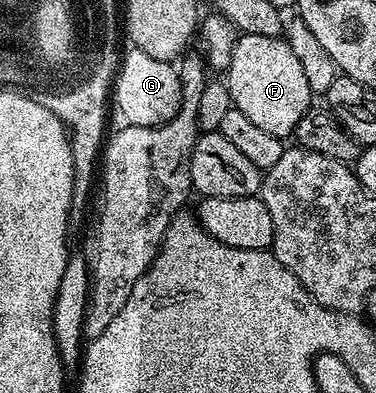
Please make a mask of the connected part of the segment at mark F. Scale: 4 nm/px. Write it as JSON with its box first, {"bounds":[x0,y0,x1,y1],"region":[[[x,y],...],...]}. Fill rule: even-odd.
{"bounds":[227,35,315,138],"region":[[[238,35],[237,45],[231,54],[231,66],[227,70],[227,83],[233,107],[247,114],[247,118],[251,118],[255,126],[267,130],[267,134],[275,134],[282,138],[292,137],[295,126],[299,126],[299,118],[303,118],[303,114],[310,111],[309,99],[314,99],[315,96],[307,86],[307,78],[303,75],[295,53],[291,51],[288,39],[281,36]]]}

